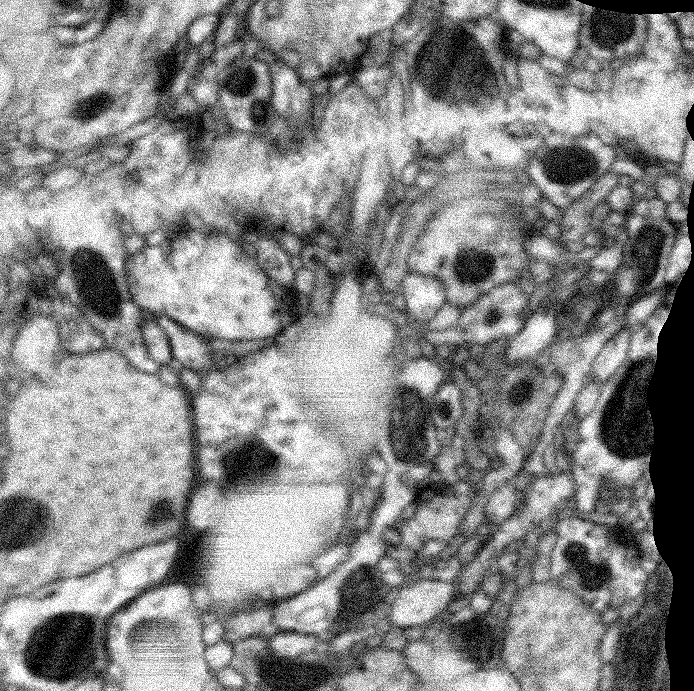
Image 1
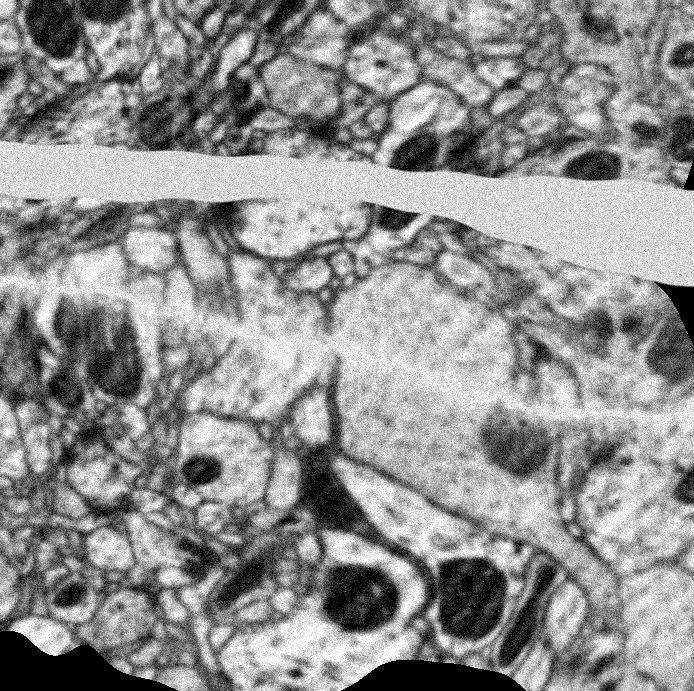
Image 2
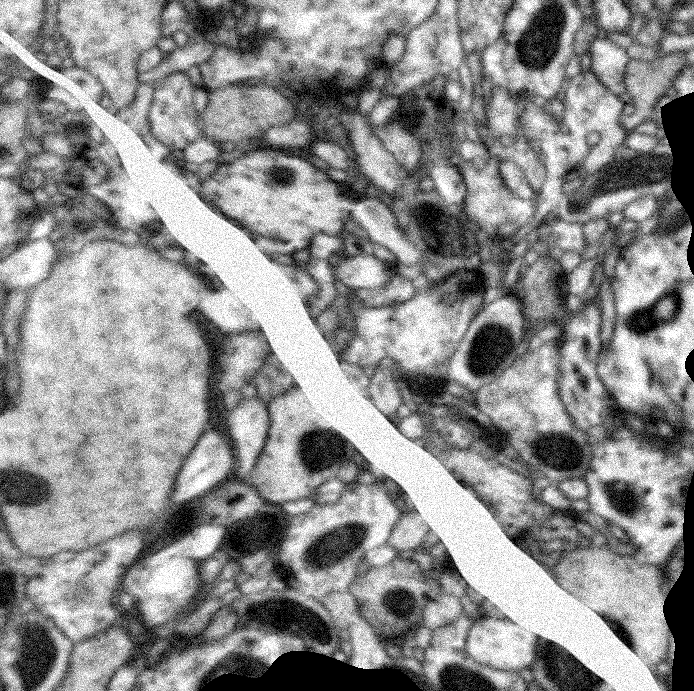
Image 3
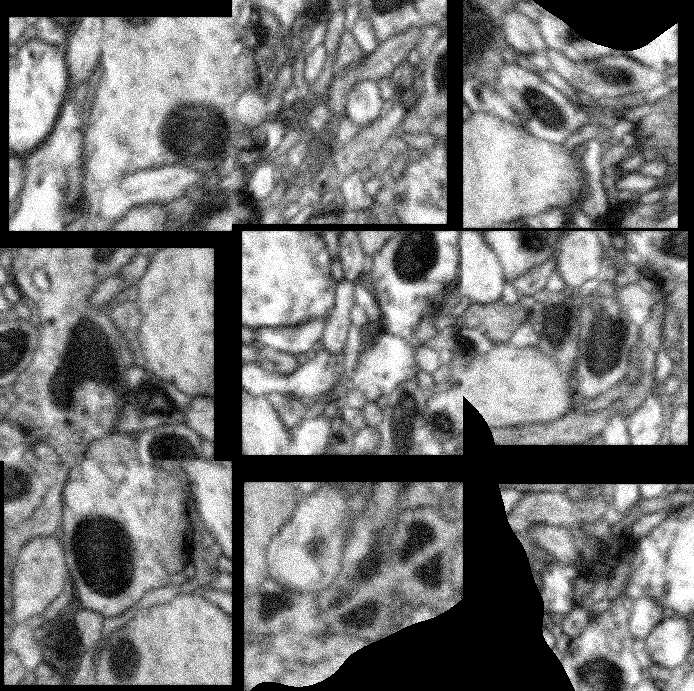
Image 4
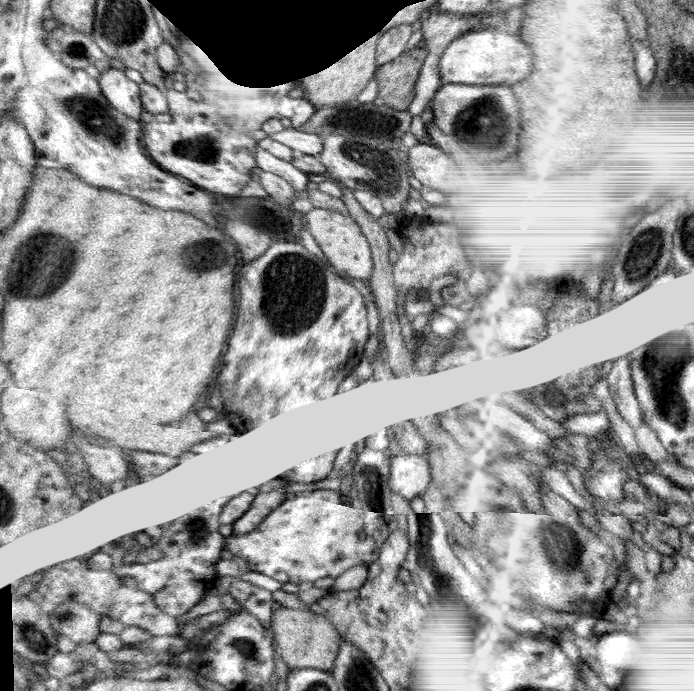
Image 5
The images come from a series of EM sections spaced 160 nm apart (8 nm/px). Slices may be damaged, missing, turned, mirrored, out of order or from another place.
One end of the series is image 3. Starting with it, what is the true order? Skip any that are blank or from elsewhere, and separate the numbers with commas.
3, 2, 1, 5, 4

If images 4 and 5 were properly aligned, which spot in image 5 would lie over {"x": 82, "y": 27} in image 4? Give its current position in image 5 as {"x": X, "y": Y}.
{"x": 240, "y": 217}

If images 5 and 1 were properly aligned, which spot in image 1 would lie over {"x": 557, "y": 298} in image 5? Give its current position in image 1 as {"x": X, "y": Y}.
{"x": 532, "y": 460}

